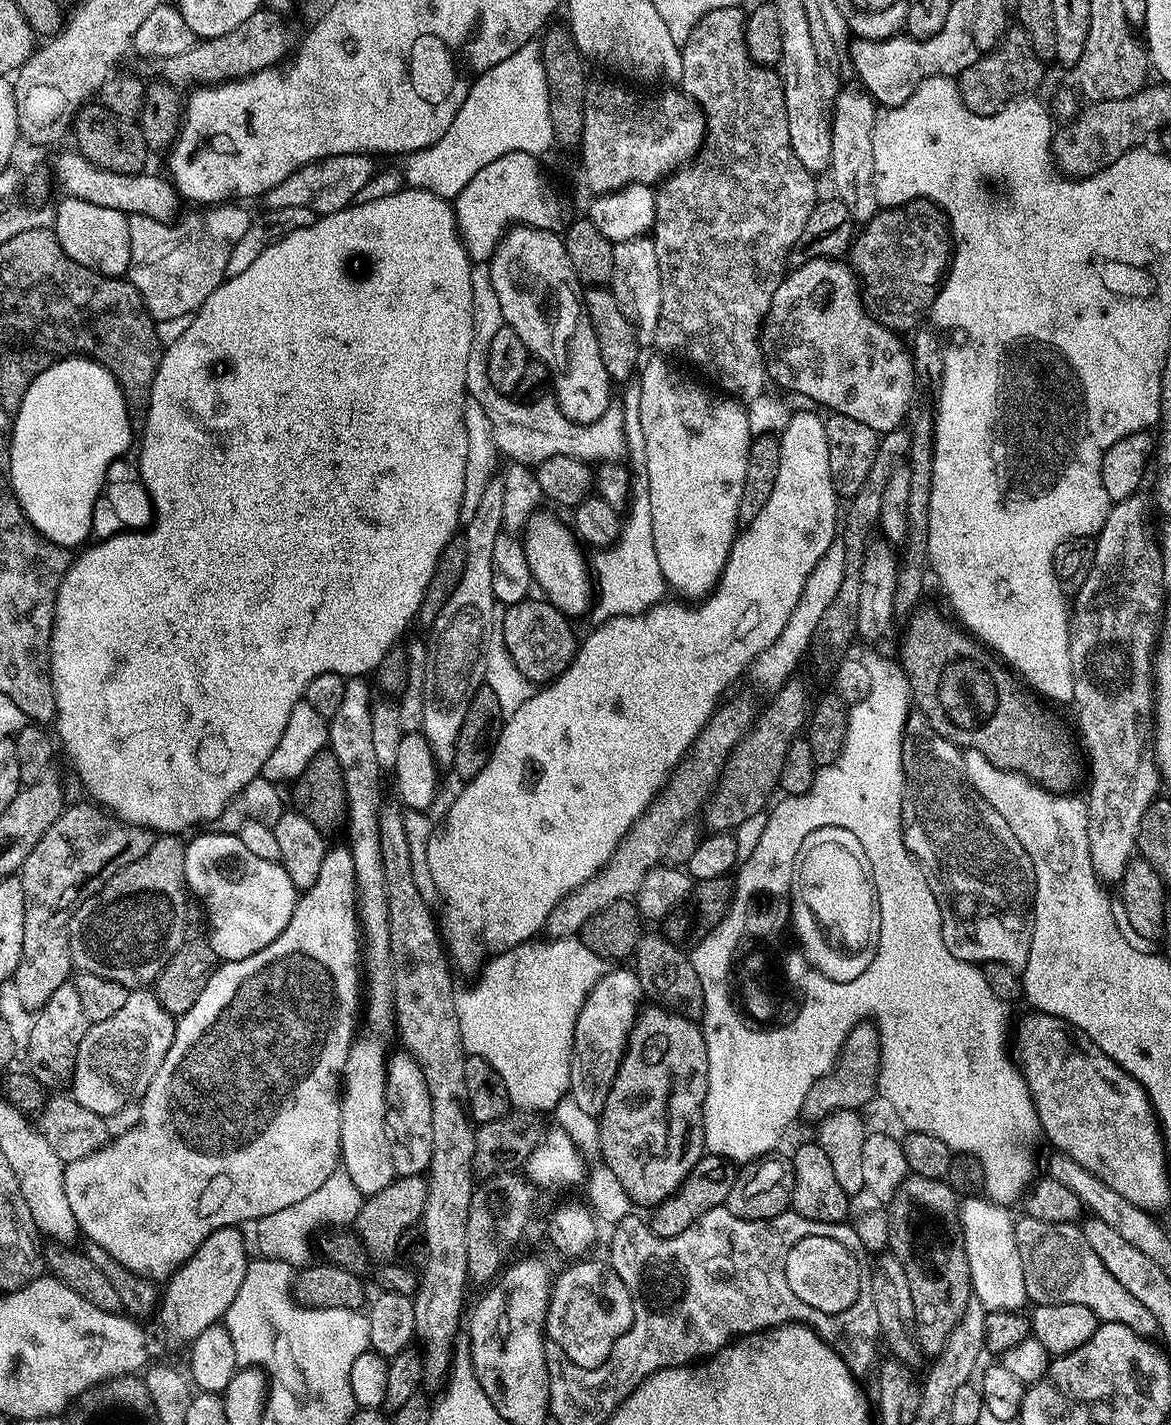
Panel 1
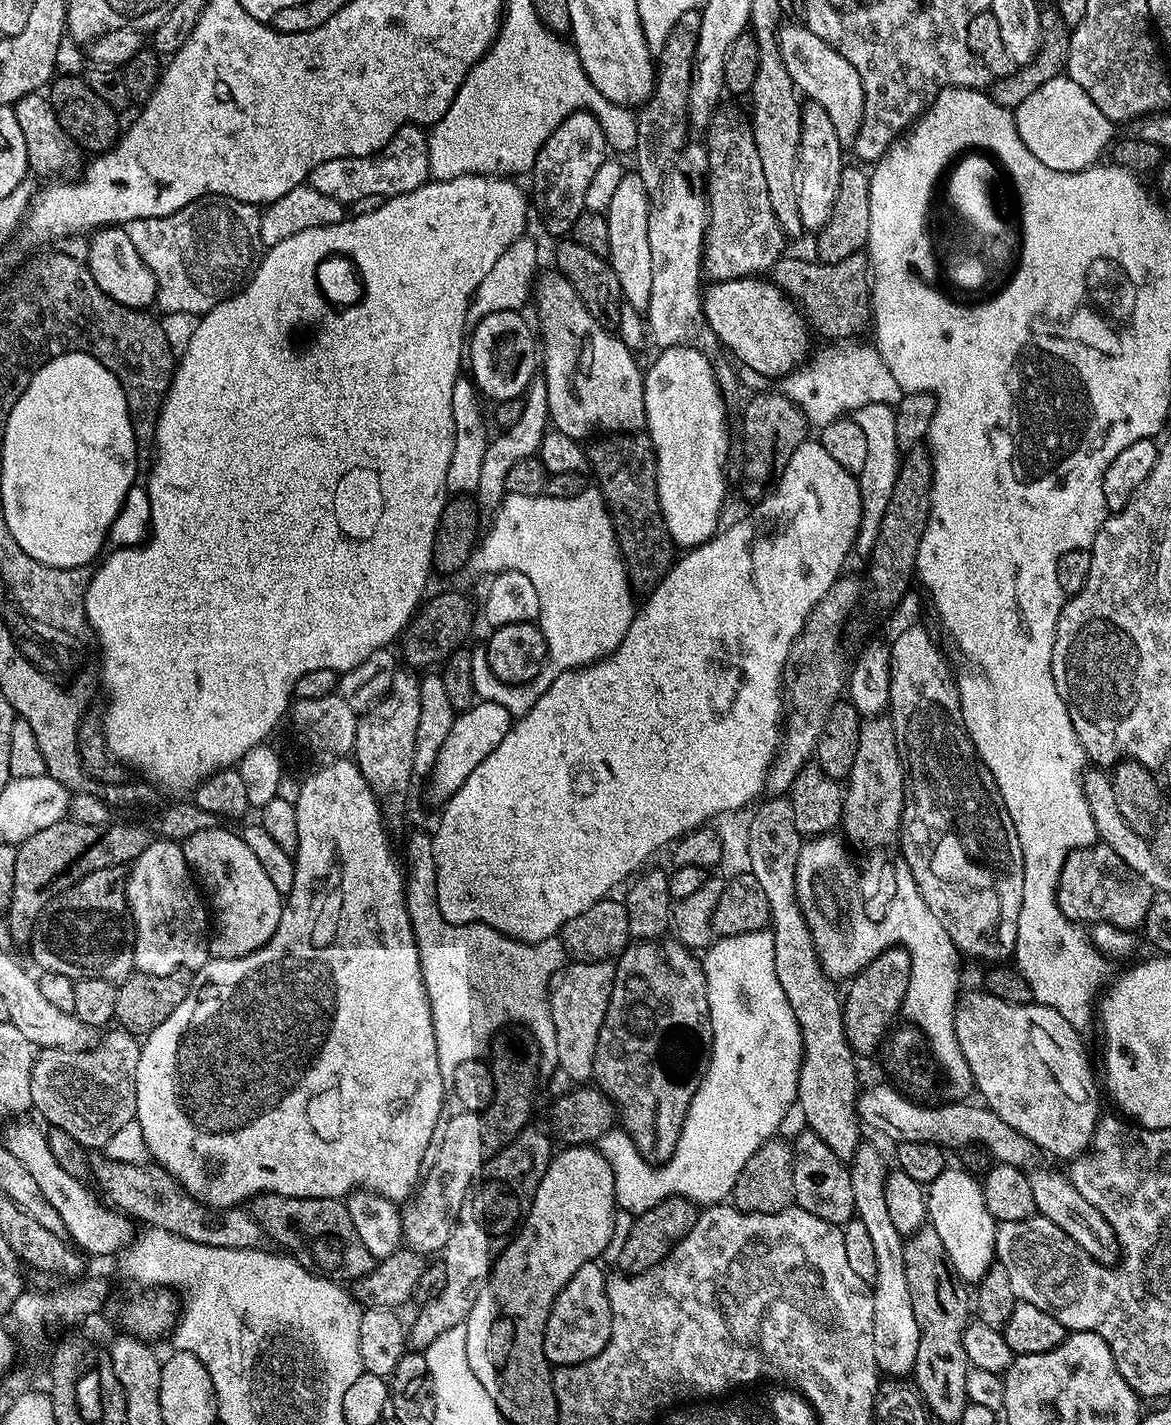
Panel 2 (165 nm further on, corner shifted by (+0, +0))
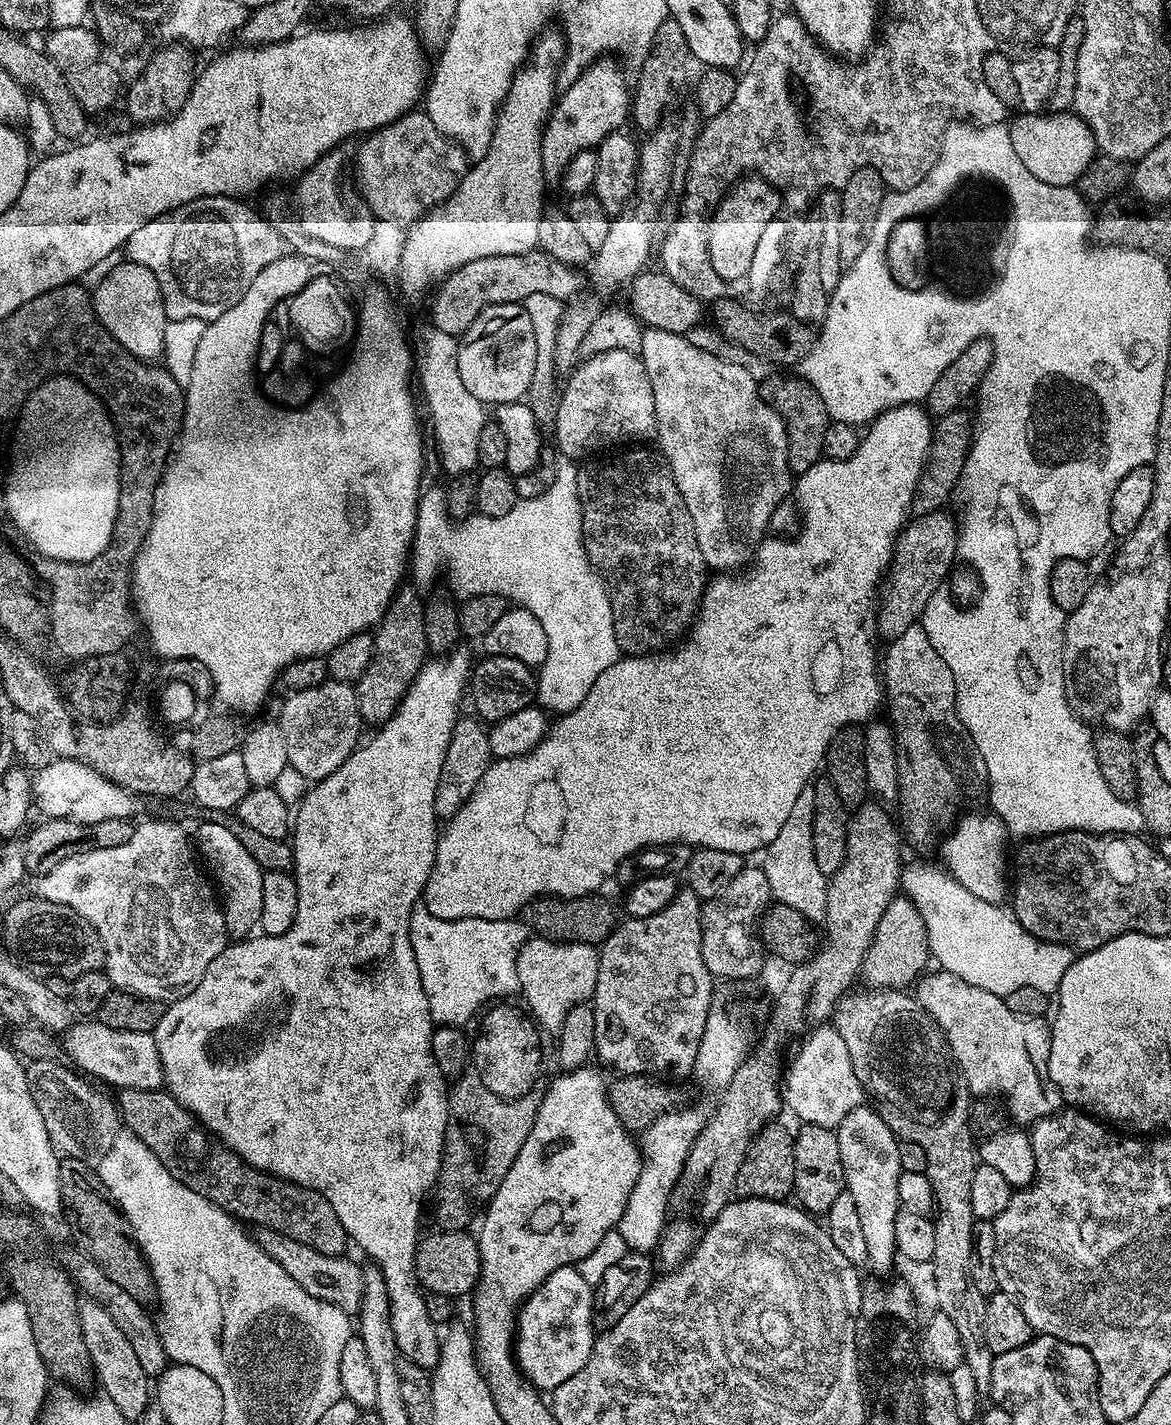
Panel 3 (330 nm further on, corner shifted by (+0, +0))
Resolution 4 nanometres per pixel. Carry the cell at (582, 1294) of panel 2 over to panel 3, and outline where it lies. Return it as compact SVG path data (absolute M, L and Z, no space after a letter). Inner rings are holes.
M567 1264L554 1270L520 1305L514 1337L516 1362L537 1390L551 1390L562 1386L566 1378L574 1378L586 1366L597 1335L593 1285L582 1278L579 1267Z

